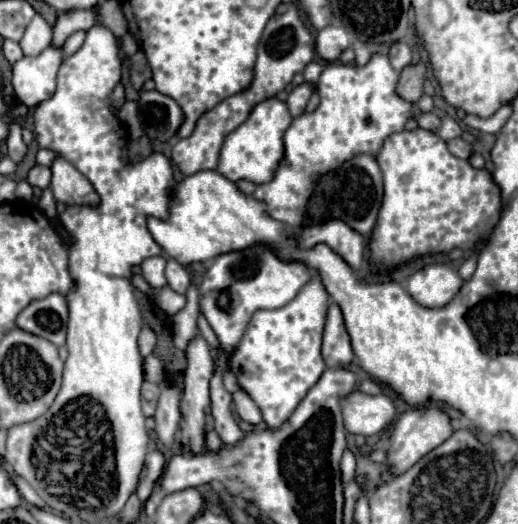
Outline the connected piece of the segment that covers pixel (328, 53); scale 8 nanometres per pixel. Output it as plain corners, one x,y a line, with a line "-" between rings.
326,26
316,36
316,54
328,62
336,62
348,46
348,32
344,32
344,28
340,26

